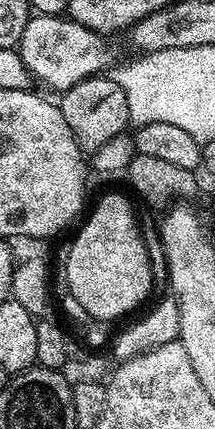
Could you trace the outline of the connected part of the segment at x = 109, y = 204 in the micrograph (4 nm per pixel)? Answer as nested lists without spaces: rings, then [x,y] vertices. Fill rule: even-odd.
[[[109,194],[97,202],[93,211],[88,211],[84,219],[85,227],[77,234],[73,247],[69,250],[69,259],[65,262],[65,282],[69,285],[72,301],[83,304],[87,312],[96,318],[114,320],[129,314],[149,294],[153,286],[153,270],[149,267],[149,250],[145,247],[145,238],[137,227],[137,218],[133,215],[133,206],[121,194]]]

